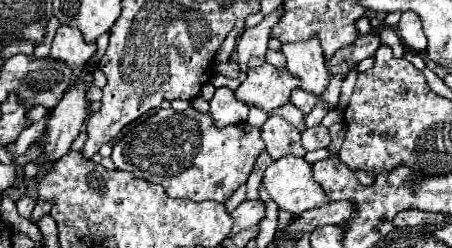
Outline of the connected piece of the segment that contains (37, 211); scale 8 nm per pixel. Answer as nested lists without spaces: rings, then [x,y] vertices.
[[[36,200],[36,208],[34,208],[34,212],[32,212],[30,222],[38,224],[38,220],[40,220],[42,216],[50,214],[50,208],[52,208],[52,204],[50,204],[50,202],[46,202],[46,200]]]

